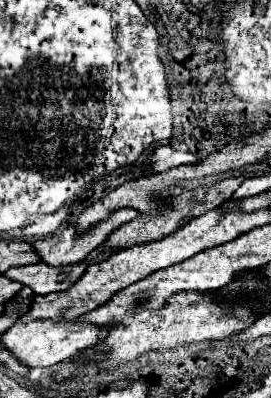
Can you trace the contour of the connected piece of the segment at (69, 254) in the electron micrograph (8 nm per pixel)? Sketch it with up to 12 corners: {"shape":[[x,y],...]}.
{"shape":[[114,209],[82,235],[68,225],[34,241],[42,261],[66,265],[98,249],[138,209]]}

